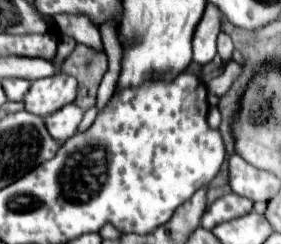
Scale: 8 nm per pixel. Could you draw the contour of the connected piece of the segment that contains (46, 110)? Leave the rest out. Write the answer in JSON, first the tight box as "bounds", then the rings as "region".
{"bounds":[24,72,78,118],"region":[[[58,72],[54,76],[32,82],[28,94],[24,96],[24,104],[28,112],[46,118],[52,112],[60,110],[62,106],[74,102],[76,92],[78,92],[76,78]]]}

